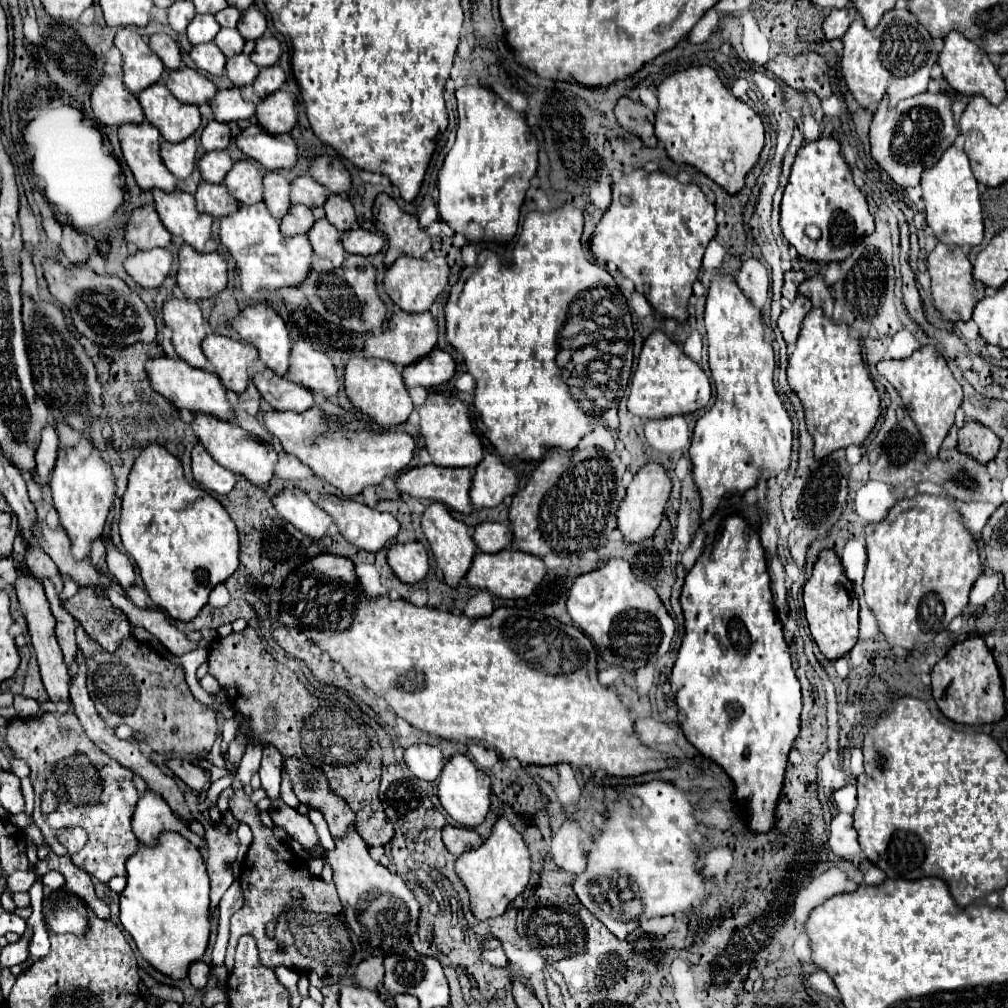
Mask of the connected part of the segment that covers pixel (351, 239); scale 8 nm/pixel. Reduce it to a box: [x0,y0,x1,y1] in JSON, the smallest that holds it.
[342,227,384,257]

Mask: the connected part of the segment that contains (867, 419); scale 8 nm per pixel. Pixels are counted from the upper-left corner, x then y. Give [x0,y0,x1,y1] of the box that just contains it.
[786,307,880,459]

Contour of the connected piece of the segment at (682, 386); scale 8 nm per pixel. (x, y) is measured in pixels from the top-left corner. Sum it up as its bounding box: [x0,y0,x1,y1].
[628,331,712,419]

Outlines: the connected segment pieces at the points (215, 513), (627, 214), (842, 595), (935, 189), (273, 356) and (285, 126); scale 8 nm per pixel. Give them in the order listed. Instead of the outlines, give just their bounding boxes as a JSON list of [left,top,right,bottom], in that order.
[[118,443,240,621],[590,169,716,321],[804,549,858,661],[922,145,984,247],[232,303,292,373],[258,89,298,135]]

